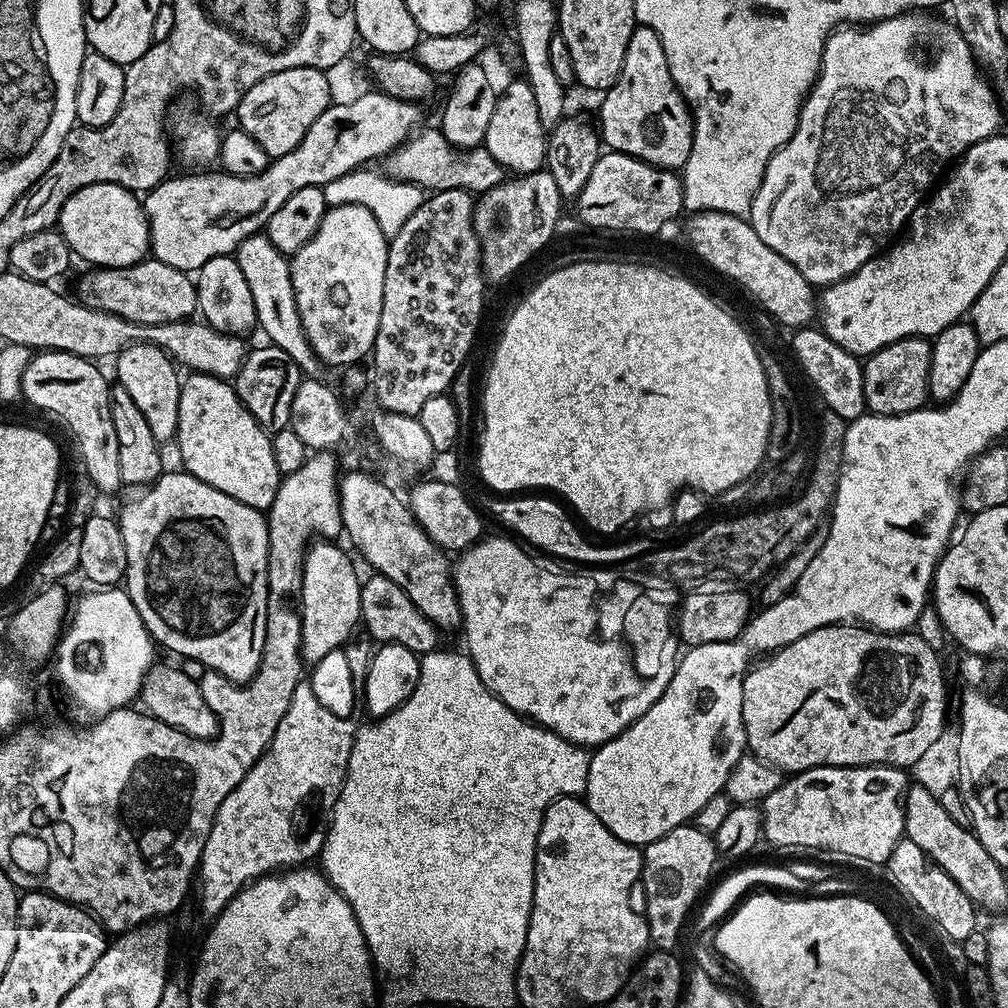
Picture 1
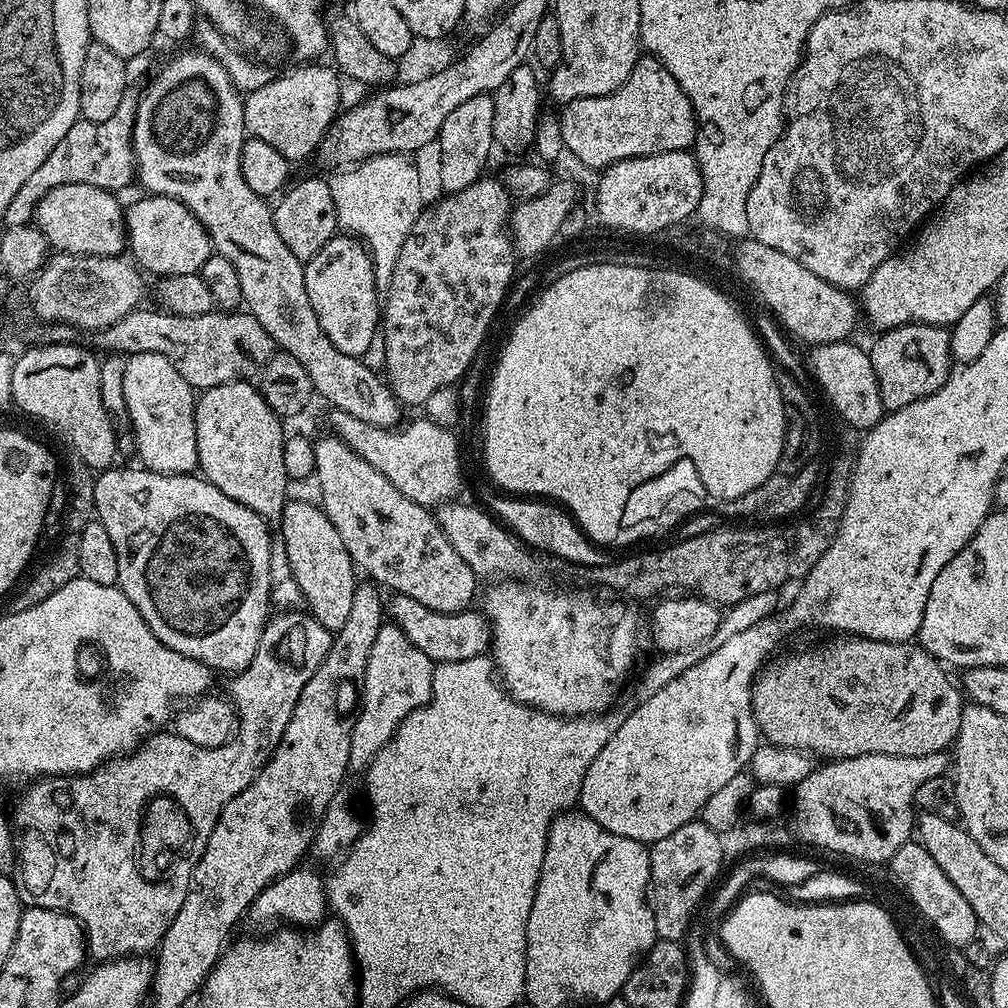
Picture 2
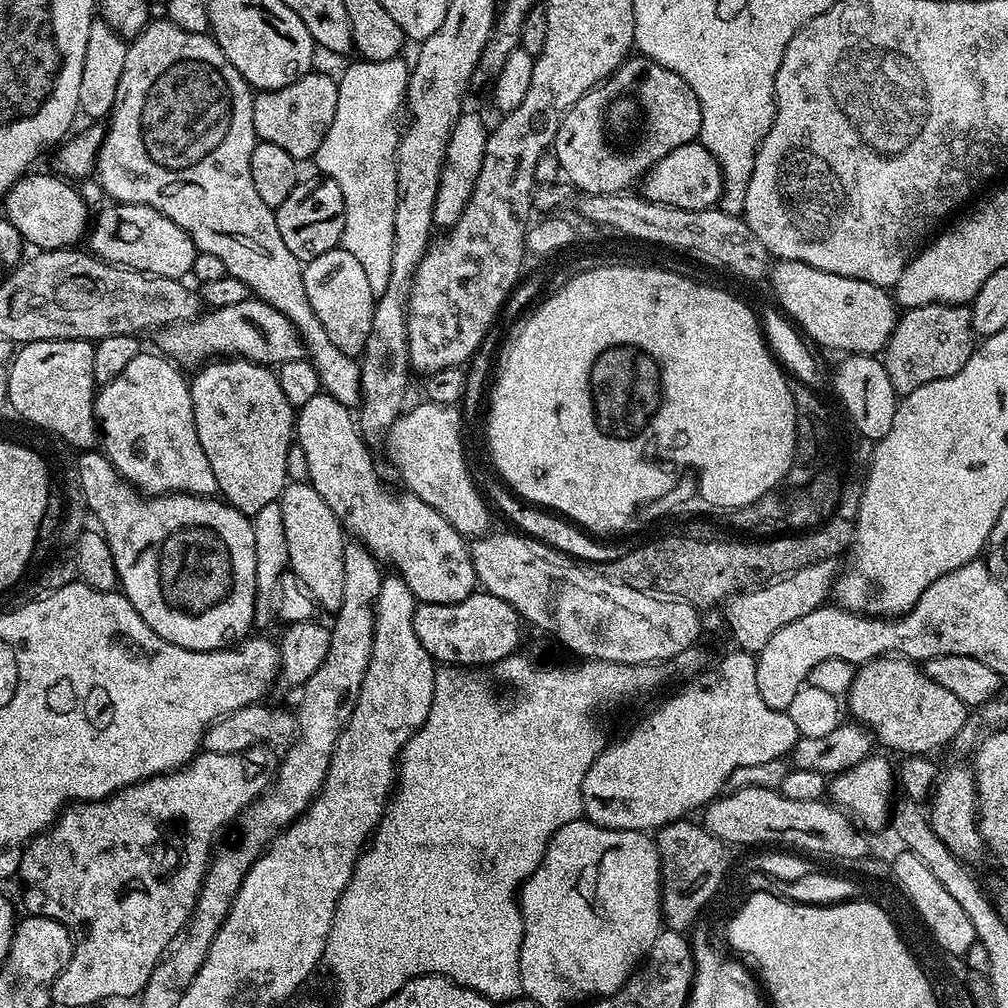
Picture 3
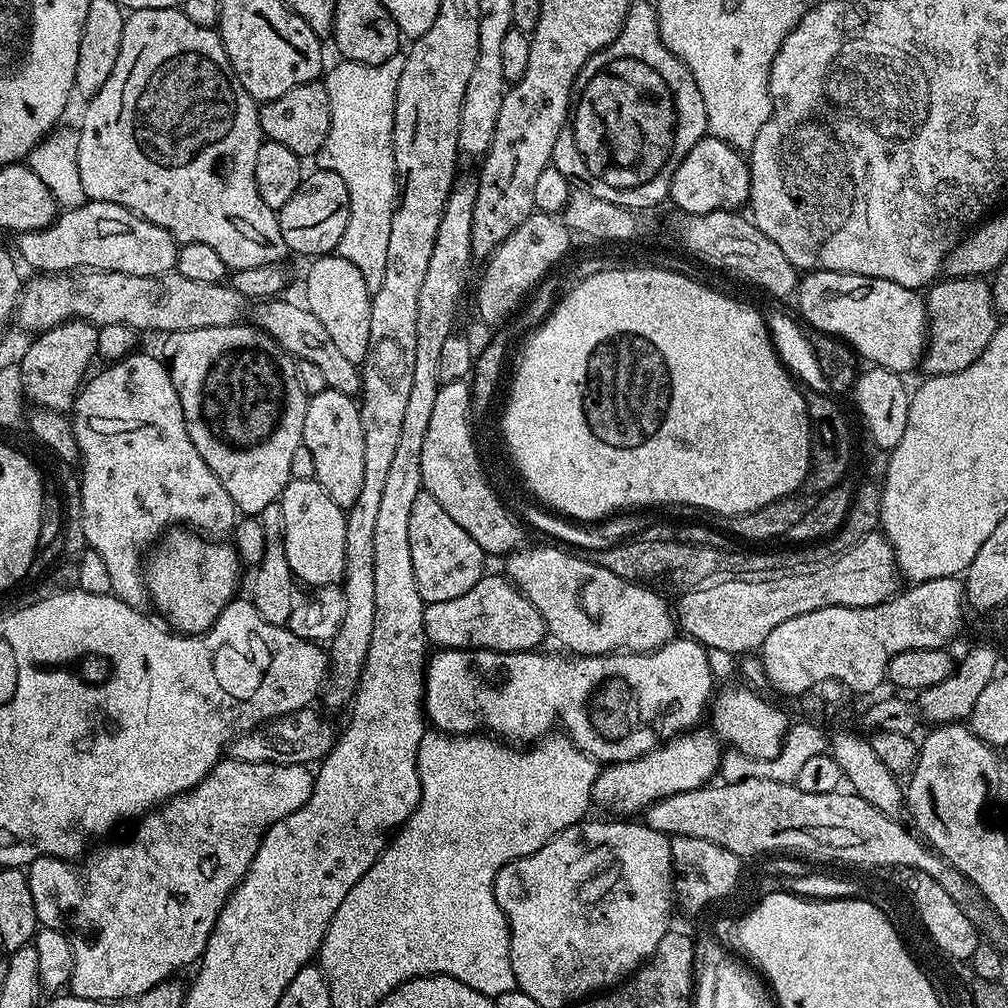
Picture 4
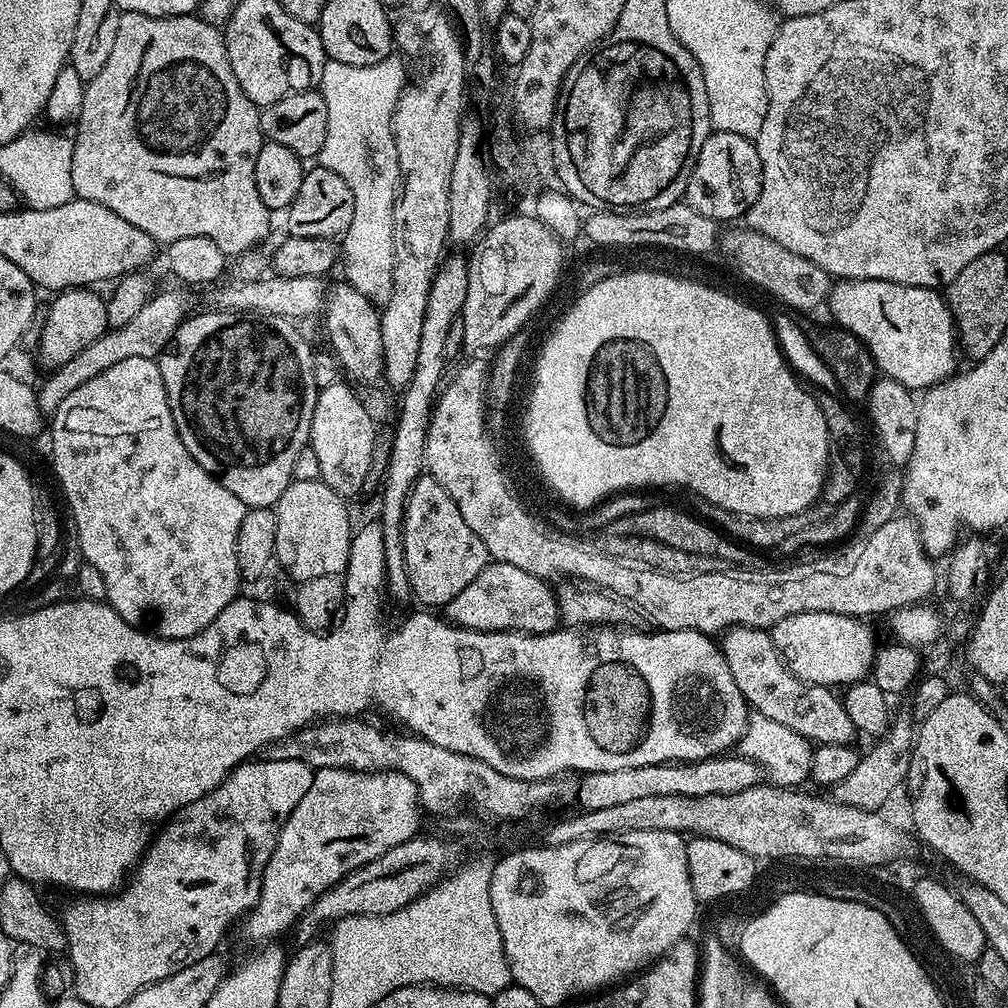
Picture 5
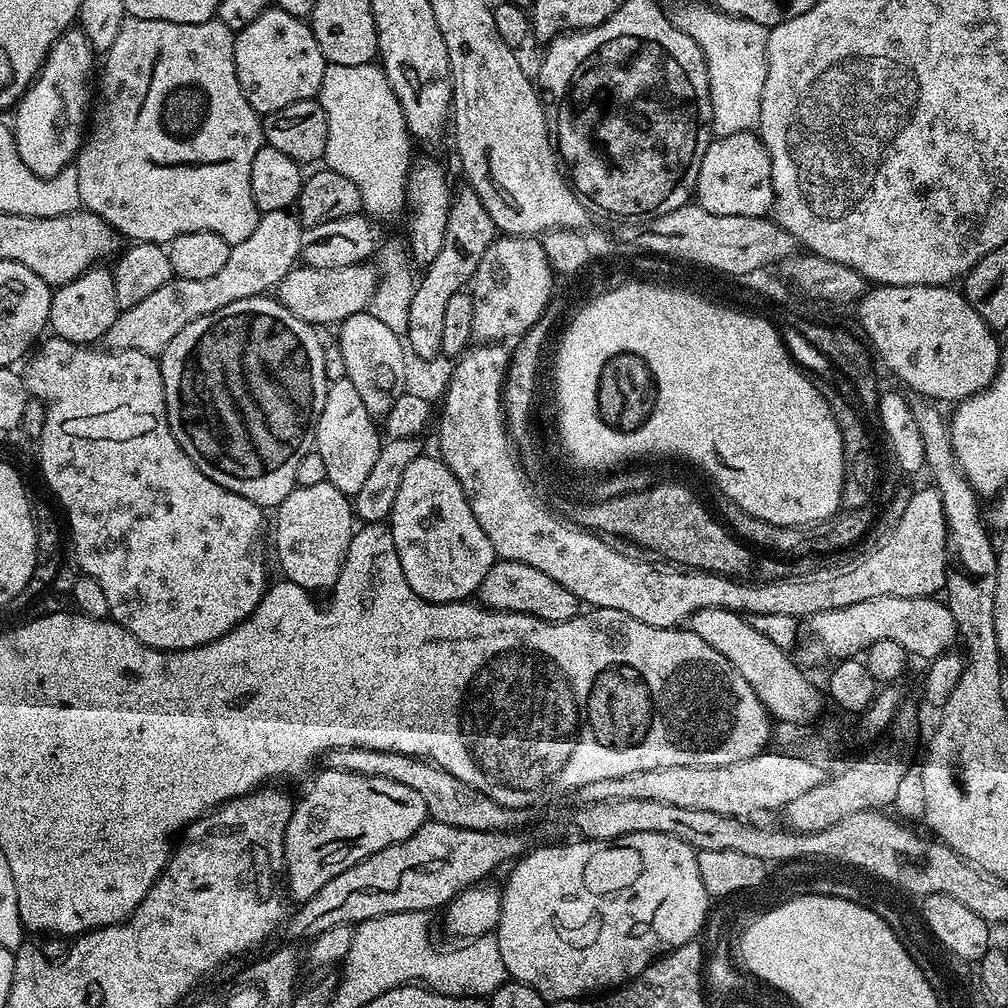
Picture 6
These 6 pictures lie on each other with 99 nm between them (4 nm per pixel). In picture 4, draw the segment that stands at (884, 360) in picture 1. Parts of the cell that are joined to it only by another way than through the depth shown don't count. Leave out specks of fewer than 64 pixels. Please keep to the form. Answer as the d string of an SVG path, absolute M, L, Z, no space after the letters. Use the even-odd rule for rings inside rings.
M978 276L940 278L927 289L927 343L923 346L922 368L928 376L966 370L990 346L998 327L998 313L992 305L992 286Z

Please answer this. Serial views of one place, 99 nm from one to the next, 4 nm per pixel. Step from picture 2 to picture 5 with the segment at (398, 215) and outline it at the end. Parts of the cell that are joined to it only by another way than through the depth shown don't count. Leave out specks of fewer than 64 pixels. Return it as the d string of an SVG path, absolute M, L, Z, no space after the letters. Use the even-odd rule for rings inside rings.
M393 54L374 66L346 66L346 62L334 62L333 60L325 59L322 78L318 85L318 91L326 102L326 142L322 142L318 164L319 167L326 170L334 170L334 174L338 174L338 178L342 178L342 182L346 182L346 186L350 186L350 194L354 194L354 218L350 222L348 231L342 240L342 243L344 243L344 248L342 244L342 264L348 267L346 282L350 286L354 286L354 290L358 290L358 294L362 294L362 298L366 298L377 306L383 306L387 303L394 286L394 270L392 269L394 266L394 202L400 186L400 167L398 166L398 150L394 146L392 119L394 118L394 110L398 106L398 98L404 93L406 87L404 64L399 58L401 59L399 55Z

